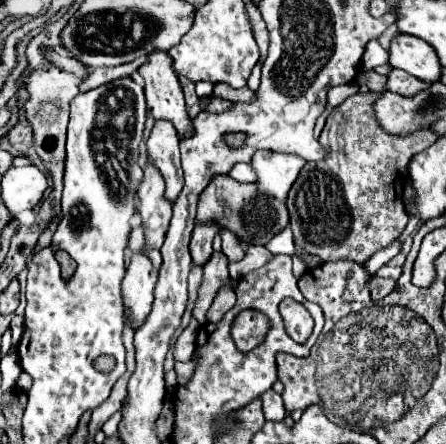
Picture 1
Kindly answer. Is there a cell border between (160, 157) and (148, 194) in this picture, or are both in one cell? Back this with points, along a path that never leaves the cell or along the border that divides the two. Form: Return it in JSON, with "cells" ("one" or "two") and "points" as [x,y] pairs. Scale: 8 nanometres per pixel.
{"cells":"two","points":[[144,150],[148,160],[151,160],[152,166],[159,170],[163,178],[164,198],[173,205]]}

